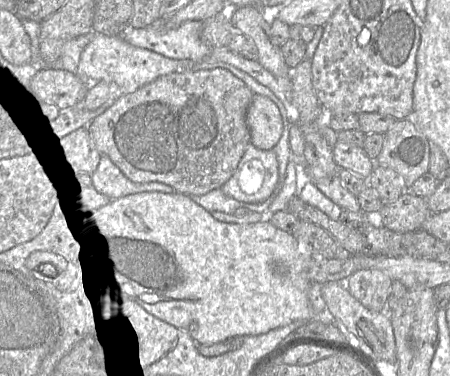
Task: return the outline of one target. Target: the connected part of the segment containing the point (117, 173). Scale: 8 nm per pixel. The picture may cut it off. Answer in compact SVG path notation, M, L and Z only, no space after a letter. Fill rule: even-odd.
M100 152L97 164L92 171L92 185L105 193L110 199L139 192L176 192L161 182L136 183L128 179L110 157Z

